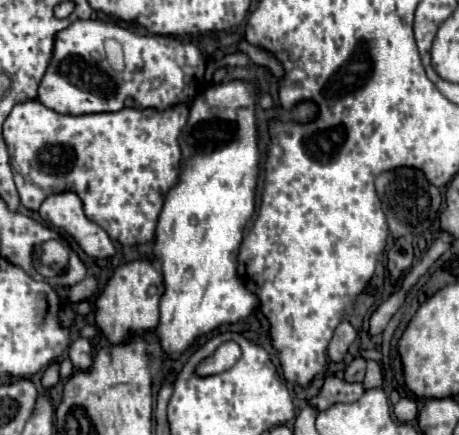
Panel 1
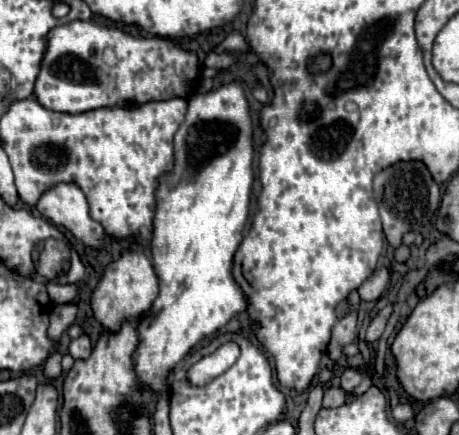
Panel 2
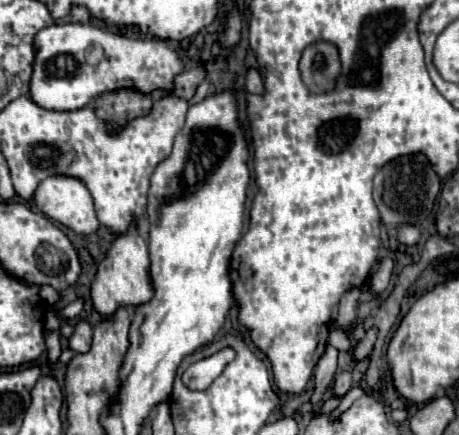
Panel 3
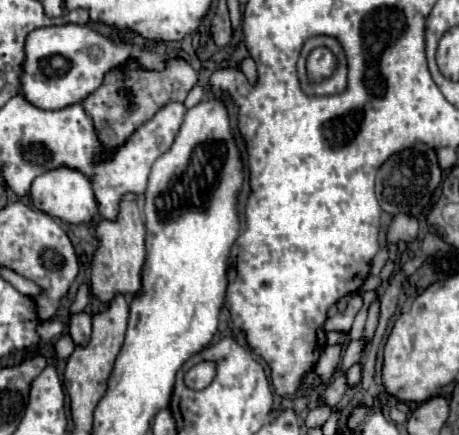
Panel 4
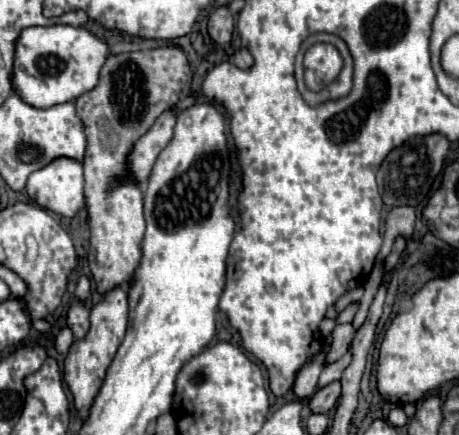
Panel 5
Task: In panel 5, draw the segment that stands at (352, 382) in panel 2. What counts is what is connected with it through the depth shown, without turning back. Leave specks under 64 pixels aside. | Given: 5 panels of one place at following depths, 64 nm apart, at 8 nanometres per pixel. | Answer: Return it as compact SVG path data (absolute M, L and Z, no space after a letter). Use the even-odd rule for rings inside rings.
M332 382L332 384L320 388L320 390L310 398L308 406L310 406L310 410L312 410L314 414L326 414L326 412L330 412L330 410L336 406L338 398L340 398L340 382Z

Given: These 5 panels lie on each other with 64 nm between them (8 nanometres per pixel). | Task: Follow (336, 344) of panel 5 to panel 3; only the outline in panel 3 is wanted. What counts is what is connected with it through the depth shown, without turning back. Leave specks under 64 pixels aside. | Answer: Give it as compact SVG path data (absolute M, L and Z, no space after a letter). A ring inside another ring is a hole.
M328 346L326 352L322 354L318 366L316 366L316 372L314 372L314 382L316 382L316 390L314 390L314 396L312 396L314 404L320 402L322 394L332 384L332 378L334 378L334 372L336 372L336 364L338 364L338 350L334 346Z

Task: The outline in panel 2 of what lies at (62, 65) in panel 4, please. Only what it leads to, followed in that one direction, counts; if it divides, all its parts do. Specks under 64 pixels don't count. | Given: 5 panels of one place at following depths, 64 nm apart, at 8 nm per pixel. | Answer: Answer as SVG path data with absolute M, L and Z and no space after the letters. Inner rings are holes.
M76 20L48 32L48 48L40 64L34 96L48 110L80 114L104 106L122 106L126 102L146 104L174 96L188 98L188 84L198 74L200 64L196 54L176 48L168 38L134 37L118 28ZM108 46L116 52L116 66L106 66L102 56L98 56Z

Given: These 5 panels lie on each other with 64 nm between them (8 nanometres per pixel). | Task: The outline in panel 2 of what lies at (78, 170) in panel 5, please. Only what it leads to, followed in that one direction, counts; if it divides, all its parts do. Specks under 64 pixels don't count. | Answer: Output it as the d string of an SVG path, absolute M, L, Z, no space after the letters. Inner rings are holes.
M60 182L50 186L36 202L36 210L50 222L70 230L86 246L102 246L104 228L92 220L86 194L76 184Z

